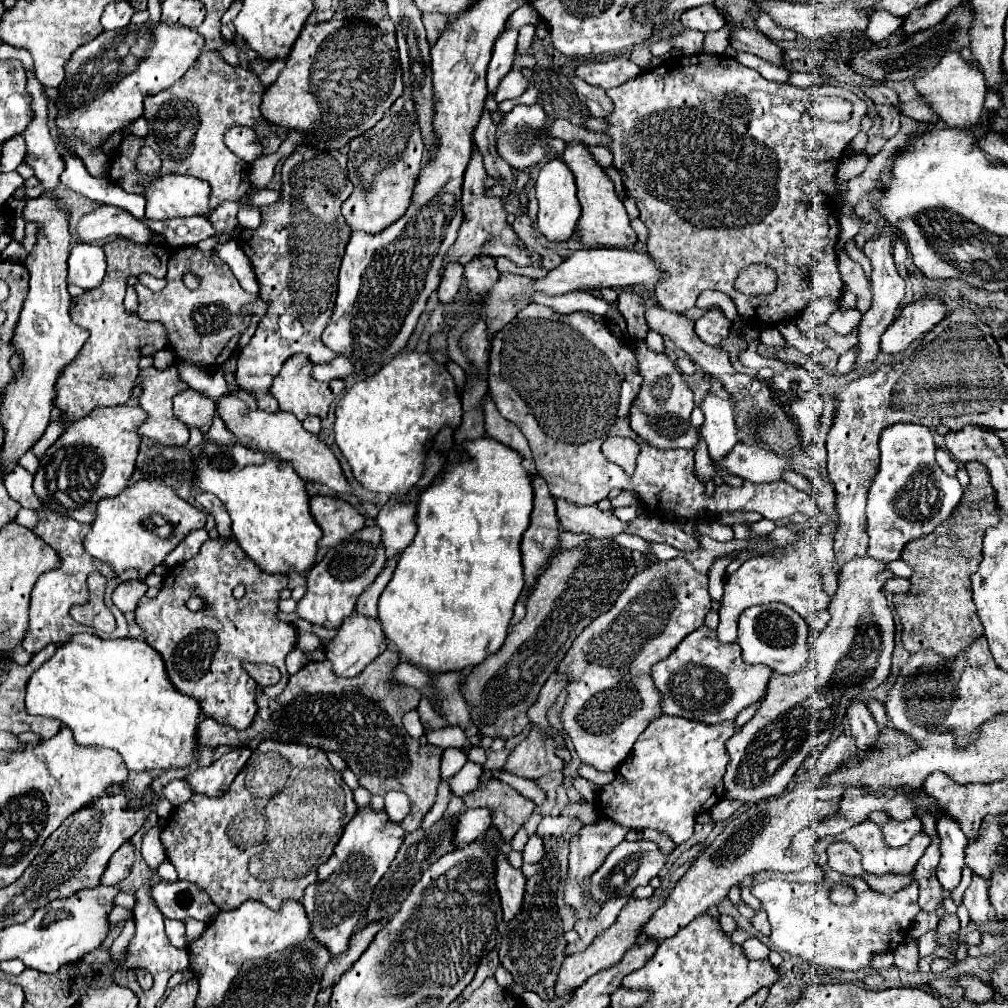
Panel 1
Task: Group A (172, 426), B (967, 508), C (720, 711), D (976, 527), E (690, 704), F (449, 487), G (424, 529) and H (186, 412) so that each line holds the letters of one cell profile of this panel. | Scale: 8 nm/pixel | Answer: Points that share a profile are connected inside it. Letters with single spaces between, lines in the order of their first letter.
A
B D
C E
F G
H

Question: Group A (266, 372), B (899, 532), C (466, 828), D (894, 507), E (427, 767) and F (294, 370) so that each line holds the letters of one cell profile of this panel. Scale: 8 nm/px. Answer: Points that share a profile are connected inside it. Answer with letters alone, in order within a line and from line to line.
A
B D
C
E
F

